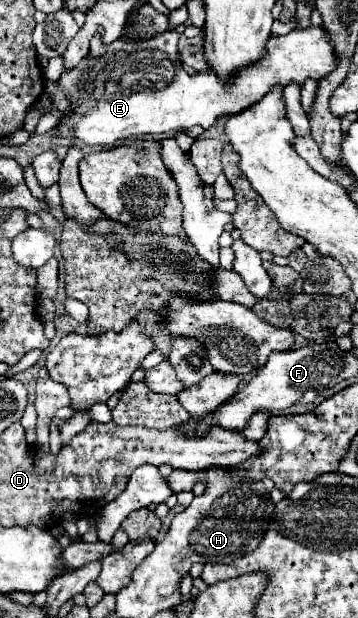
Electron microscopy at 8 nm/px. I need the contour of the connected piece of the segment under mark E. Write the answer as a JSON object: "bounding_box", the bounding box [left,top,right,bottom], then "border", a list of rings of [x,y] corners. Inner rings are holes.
{"bounding_box":[58,26,338,146],"border":[[[308,26],[304,30],[292,30],[286,36],[272,36],[266,42],[266,56],[258,62],[236,70],[226,82],[218,78],[214,70],[204,70],[190,76],[176,58],[176,48],[170,48],[170,42],[178,42],[180,34],[176,30],[162,32],[146,42],[126,42],[116,40],[112,46],[100,46],[100,36],[96,34],[90,42],[90,54],[80,62],[76,70],[64,72],[58,84],[68,92],[70,112],[62,118],[58,134],[62,138],[76,138],[90,146],[114,146],[122,138],[142,136],[142,134],[164,134],[172,130],[186,130],[192,126],[202,126],[204,130],[216,126],[224,116],[240,114],[256,102],[260,102],[274,86],[288,86],[290,82],[302,86],[310,80],[324,80],[338,66],[338,56],[330,44],[330,38],[322,26]]]}

